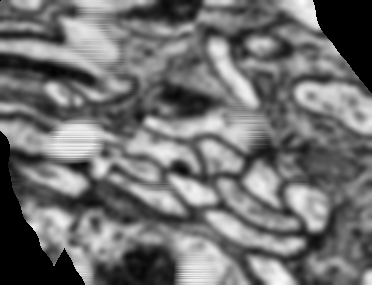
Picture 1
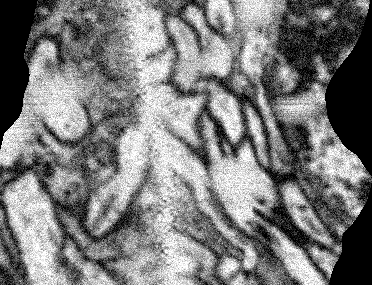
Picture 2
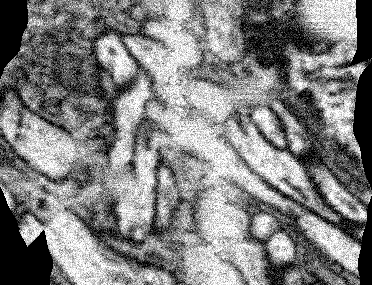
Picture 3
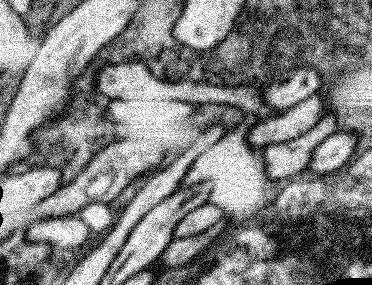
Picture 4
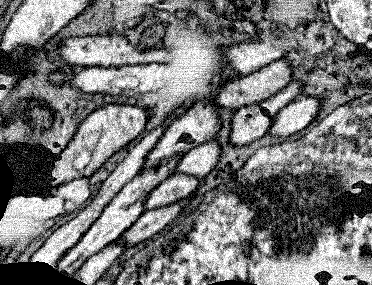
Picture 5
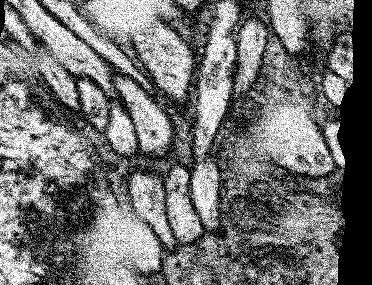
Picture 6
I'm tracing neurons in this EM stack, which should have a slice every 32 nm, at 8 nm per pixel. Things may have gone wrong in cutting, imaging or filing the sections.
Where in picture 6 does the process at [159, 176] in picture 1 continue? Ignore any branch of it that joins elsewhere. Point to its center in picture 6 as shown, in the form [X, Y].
[94, 105]

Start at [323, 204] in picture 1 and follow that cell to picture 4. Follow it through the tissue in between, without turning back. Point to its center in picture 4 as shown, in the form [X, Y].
[307, 82]

